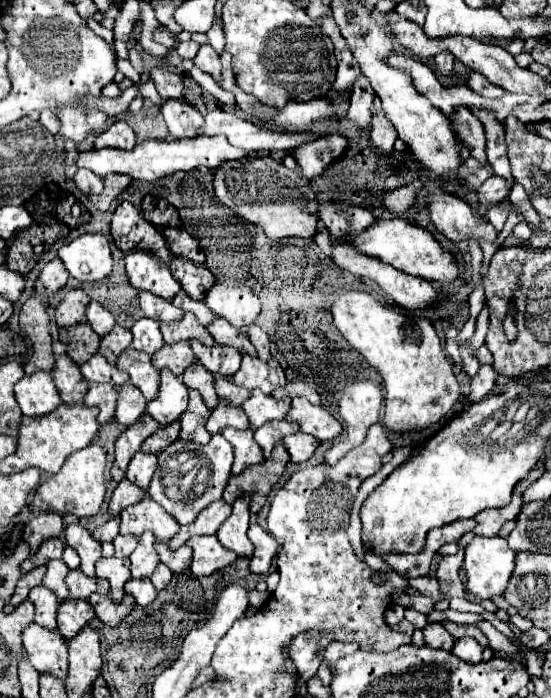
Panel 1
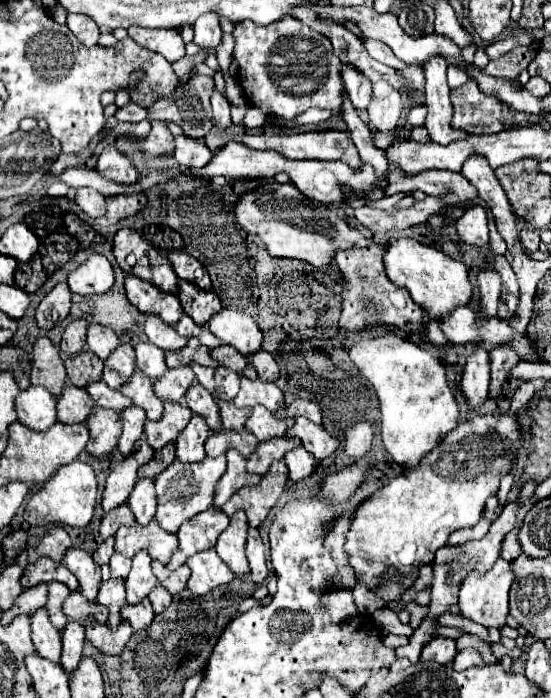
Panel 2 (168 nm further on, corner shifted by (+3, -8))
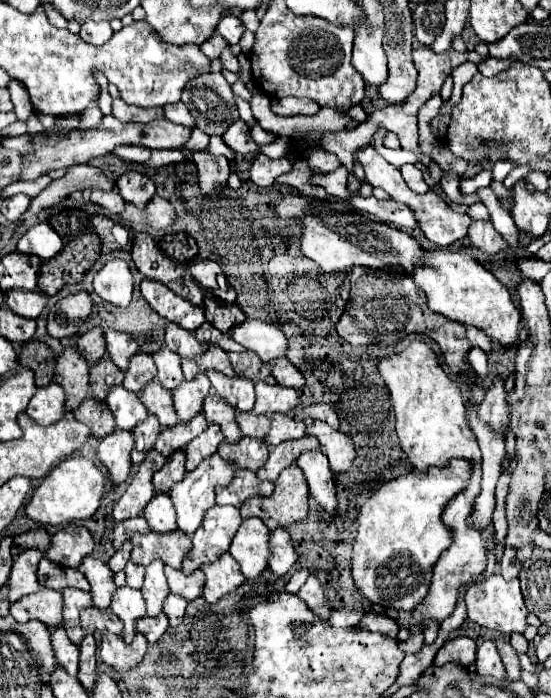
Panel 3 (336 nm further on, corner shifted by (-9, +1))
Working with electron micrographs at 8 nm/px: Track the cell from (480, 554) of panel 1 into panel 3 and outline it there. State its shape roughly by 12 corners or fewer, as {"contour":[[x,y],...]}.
{"contour":[[518,577],[468,587],[470,621],[524,633],[528,609]]}

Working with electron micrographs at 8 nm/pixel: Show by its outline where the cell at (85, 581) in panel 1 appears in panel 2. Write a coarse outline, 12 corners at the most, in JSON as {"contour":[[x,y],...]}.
{"contour":[[70,592],[62,610],[68,622],[90,616],[102,624],[108,610],[88,602],[80,592]]}

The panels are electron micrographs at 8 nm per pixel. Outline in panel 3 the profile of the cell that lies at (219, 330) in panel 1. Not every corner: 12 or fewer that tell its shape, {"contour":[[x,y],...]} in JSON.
{"contour":[[252,351],[228,353],[240,377],[268,381],[270,367]]}

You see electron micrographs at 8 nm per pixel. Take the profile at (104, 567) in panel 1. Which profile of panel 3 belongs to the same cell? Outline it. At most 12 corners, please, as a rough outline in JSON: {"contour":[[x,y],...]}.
{"contour":[[118,587],[110,609],[124,621],[124,641],[136,633],[146,615],[138,589]]}

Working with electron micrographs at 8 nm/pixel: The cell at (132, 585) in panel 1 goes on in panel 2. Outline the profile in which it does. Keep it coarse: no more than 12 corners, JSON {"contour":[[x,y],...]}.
{"contour":[[148,600],[124,606],[122,620],[134,632],[148,628],[154,612]]}

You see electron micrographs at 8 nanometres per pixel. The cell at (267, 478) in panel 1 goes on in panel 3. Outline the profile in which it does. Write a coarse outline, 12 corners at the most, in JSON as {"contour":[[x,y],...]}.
{"contour":[[298,465],[284,469],[272,497],[244,501],[268,529],[308,515],[308,485]]}

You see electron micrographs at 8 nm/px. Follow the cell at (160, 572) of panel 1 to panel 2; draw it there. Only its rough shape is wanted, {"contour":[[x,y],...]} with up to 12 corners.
{"contour":[[162,586],[148,596],[156,614],[172,604],[170,592]]}

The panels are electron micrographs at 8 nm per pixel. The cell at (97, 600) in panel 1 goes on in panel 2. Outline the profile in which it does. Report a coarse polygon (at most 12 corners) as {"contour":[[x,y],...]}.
{"contour":[[92,618],[84,624],[86,640],[102,654],[122,654],[132,628],[122,622],[112,632]]}

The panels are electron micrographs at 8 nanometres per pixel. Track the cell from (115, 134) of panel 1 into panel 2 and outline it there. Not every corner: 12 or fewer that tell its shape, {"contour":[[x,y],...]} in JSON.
{"contour":[[108,146],[96,168],[104,178],[130,186],[138,180],[132,160]]}

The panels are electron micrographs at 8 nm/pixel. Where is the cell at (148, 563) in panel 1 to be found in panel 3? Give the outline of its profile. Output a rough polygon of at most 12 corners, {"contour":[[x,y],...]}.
{"contour":[[164,563],[146,565],[142,587],[148,617],[162,611],[168,589]]}

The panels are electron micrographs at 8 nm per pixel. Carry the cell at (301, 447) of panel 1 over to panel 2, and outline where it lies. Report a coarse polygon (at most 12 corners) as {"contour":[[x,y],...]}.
{"contour":[[302,446],[290,450],[284,462],[290,480],[310,478],[318,466]]}

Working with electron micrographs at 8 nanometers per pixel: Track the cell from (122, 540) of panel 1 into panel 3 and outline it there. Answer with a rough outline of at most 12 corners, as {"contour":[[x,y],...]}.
{"contour":[[128,561],[124,567],[126,585],[142,589],[144,567]]}

